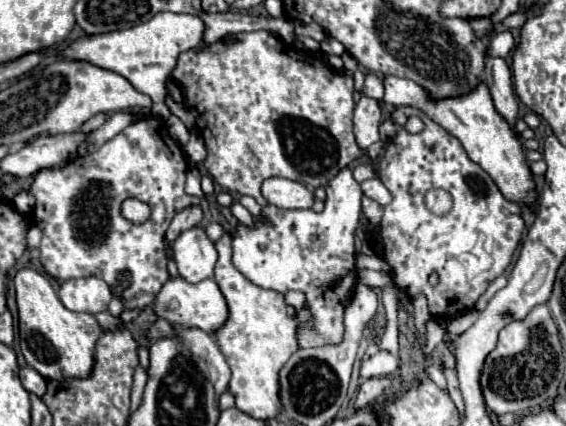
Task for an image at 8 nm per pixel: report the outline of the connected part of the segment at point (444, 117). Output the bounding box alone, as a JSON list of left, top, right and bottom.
[384,76,534,204]

